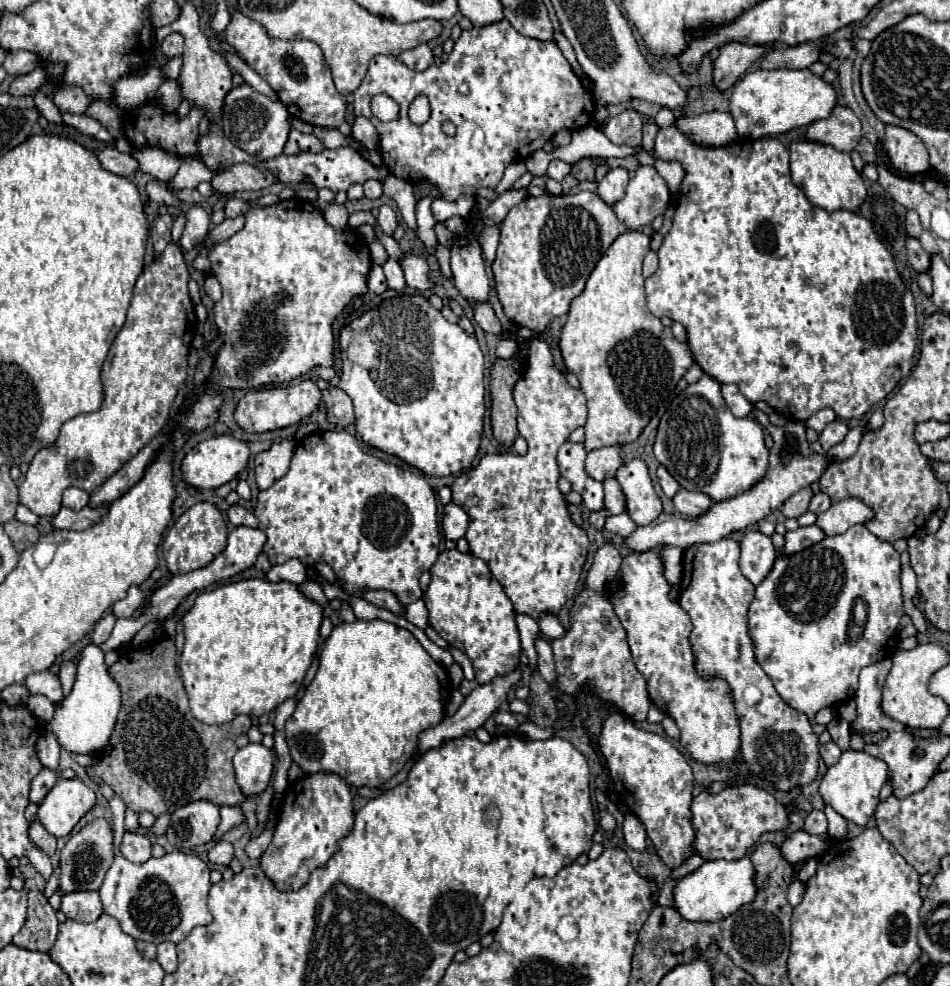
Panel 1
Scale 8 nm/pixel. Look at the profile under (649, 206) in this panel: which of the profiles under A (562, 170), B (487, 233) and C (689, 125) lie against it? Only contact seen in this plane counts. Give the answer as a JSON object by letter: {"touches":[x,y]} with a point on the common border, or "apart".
{"A":"apart","B":"apart","C":"apart"}

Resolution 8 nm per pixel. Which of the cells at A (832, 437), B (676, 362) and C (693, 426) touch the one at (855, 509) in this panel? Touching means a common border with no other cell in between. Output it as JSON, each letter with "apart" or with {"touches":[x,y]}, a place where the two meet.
{"A":"apart","B":"apart","C":"apart"}

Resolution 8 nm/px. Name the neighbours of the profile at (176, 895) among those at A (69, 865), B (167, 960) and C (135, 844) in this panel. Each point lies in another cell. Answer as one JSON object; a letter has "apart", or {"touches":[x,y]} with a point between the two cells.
{"A":{"touches":[108,869]},"B":{"touches":[167,941]},"C":{"touches":[130,860]}}

